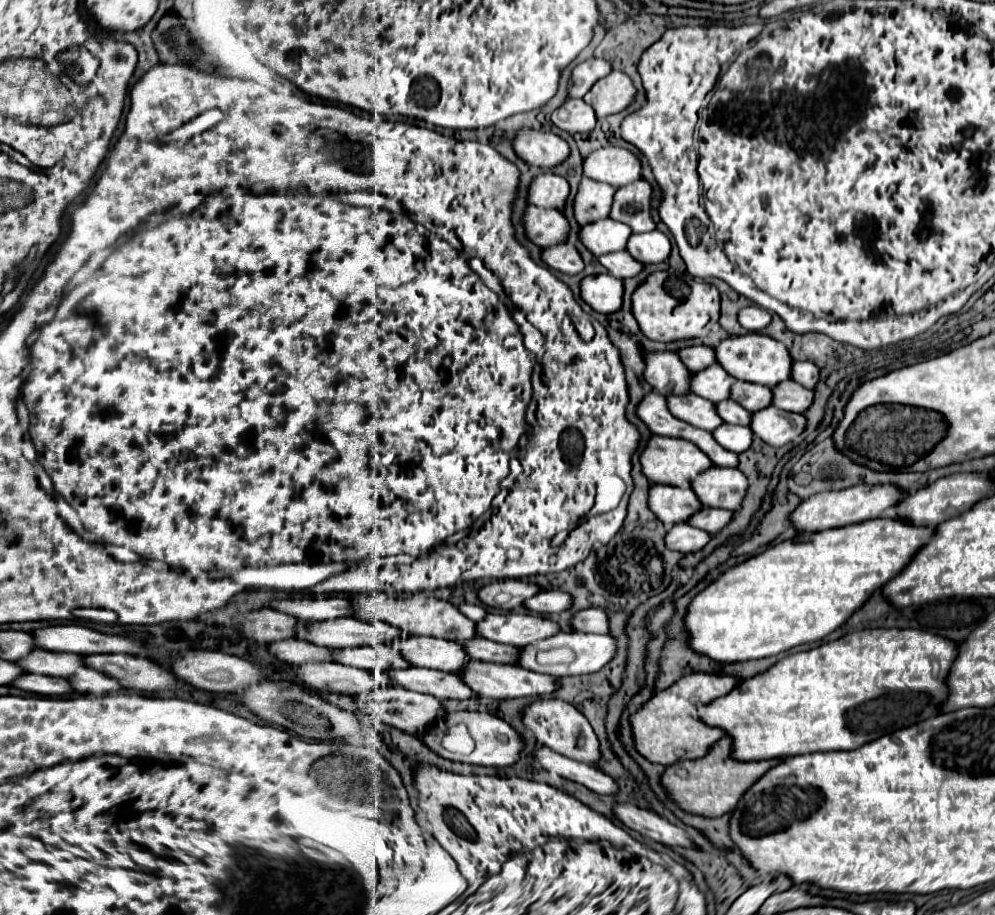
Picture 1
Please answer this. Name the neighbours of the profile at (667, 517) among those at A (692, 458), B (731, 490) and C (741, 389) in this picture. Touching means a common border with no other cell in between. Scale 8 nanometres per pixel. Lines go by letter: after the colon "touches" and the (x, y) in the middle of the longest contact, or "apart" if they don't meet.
A: touches (670, 485)
B: touches (697, 496)
C: apart

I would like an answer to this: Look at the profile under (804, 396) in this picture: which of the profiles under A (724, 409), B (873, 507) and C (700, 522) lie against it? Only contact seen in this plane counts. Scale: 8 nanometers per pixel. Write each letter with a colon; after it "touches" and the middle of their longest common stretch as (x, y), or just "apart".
A: apart
B: apart
C: apart

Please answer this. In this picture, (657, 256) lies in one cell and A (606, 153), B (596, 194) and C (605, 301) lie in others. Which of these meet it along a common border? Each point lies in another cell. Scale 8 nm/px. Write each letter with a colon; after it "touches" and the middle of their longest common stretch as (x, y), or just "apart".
A: apart
B: apart
C: apart

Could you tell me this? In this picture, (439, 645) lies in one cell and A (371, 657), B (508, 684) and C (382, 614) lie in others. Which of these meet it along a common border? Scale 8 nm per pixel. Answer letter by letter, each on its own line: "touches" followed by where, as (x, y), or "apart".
A: touches (400, 654)
B: touches (464, 667)
C: touches (431, 637)

